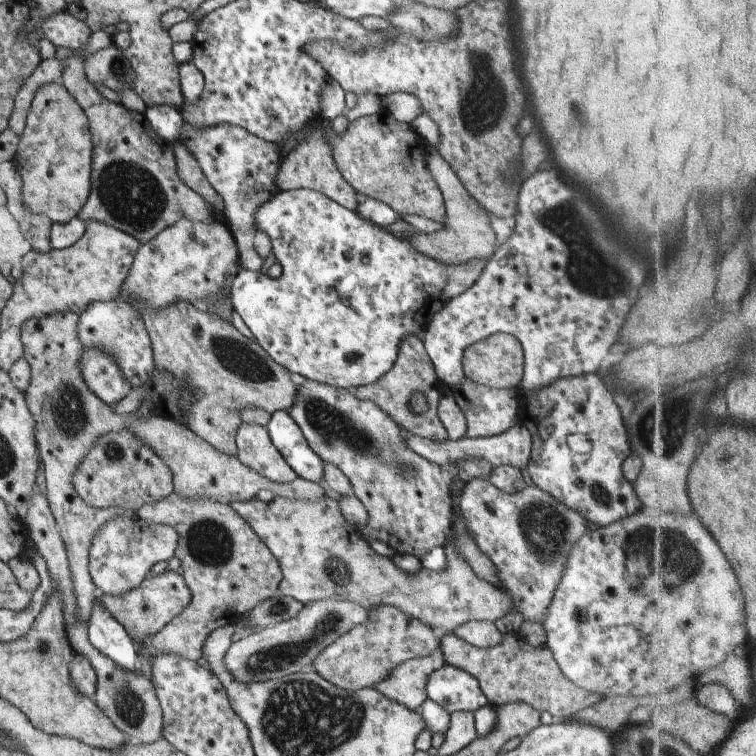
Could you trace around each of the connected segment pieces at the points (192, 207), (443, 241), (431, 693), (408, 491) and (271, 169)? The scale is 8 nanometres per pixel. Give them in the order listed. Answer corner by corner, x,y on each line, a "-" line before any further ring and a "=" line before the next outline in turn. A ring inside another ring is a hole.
56,48
56,60
64,62
62,84
86,114
92,144
90,196
79,212
86,224
98,220
134,238
151,239
180,218
215,222
209,204
178,176
172,143
162,140
144,113
128,110
103,97
86,76
85,59
76,58
70,48
=
428,145
427,149
429,151
426,153
426,168
430,170
432,178
438,182
442,194
446,197
448,223
442,230
430,235
422,231
408,234
408,240
420,254
430,254
430,258
438,258
438,262
450,267
465,265
470,260
489,258
496,249
496,235
486,210
474,201
462,180
453,168
450,168
450,164
437,154
437,150
=
444,664
428,677
426,692
432,702
438,702
444,710
452,712
458,706
458,690
480,690
480,684
472,674
461,668
=
299,376
295,377
295,381
298,392
288,412
302,430
310,448
322,461
334,464
352,482
354,494
362,501
368,514
366,526
360,529
366,542
380,540
394,548
396,554
412,554
418,559
433,548
444,546
450,532
452,501
448,482
442,477
441,466
410,450
410,446
406,446
406,434
402,434
398,422
378,408
378,404
357,398
354,390
318,384
=
186,120
182,122
180,142
188,146
206,180
222,198
222,210
229,228
256,235
258,226
254,226
254,212
282,192
276,182
284,158
279,146
238,126
218,124
206,130
196,130

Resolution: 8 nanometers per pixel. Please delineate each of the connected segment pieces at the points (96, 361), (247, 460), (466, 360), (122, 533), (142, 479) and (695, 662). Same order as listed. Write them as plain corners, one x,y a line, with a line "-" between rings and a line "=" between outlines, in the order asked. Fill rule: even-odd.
83,348
78,368
86,386
106,406
118,404
132,390
133,385
122,376
122,370
116,366
114,358
100,348
=
242,424
236,434
238,460
263,477
280,484
292,482
298,474
288,466
279,450
270,440
270,434
263,426
=
510,333
490,334
484,341
478,341
462,354
462,368
466,379
491,389
516,389
523,379
524,359
521,342
=
116,516
114,520
106,522
92,538
89,552
89,572
92,582
102,595
126,594
146,580
154,564
167,562
174,557
176,546
178,530
174,526
148,524
137,516
133,518
=
118,430
102,434
96,440
82,458
82,464
72,478
72,486
89,506
103,510
117,507
136,512
144,504
158,502
172,494
173,474
170,466
166,466
166,462
162,462
146,442
130,430
=
644,509
638,510
633,515
616,523
600,528
600,530
586,532
580,540
574,542
570,550
570,558
566,562
566,572
554,592
550,610
544,618
544,632
546,632
546,645
552,651
554,660
559,669
578,686
599,695
614,698
635,697
644,701
649,708
678,700
691,695
697,687
699,675
704,670
716,668
726,658
748,640
748,610
746,610
746,596
742,584
736,576
732,562
728,560
726,552
714,538
714,534
704,528
702,520
696,516
686,514
649,513

